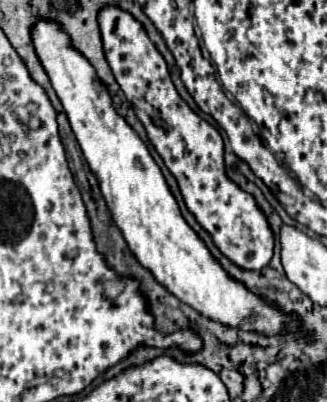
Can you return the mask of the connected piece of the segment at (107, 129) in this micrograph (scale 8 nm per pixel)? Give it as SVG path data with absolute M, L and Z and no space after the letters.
M42 18L42 22L34 24L30 36L34 38L34 50L64 106L84 158L100 182L100 190L114 224L122 230L124 240L128 242L138 262L148 268L156 280L176 298L190 304L210 320L228 326L240 326L244 330L258 330L264 334L278 334L286 328L294 330L298 326L296 316L284 316L278 308L268 306L242 284L228 278L204 242L184 222L178 204L146 144L114 110L110 92L106 86L102 86L94 66L90 66L86 56L80 50L74 50L70 34L66 34L58 22Z

